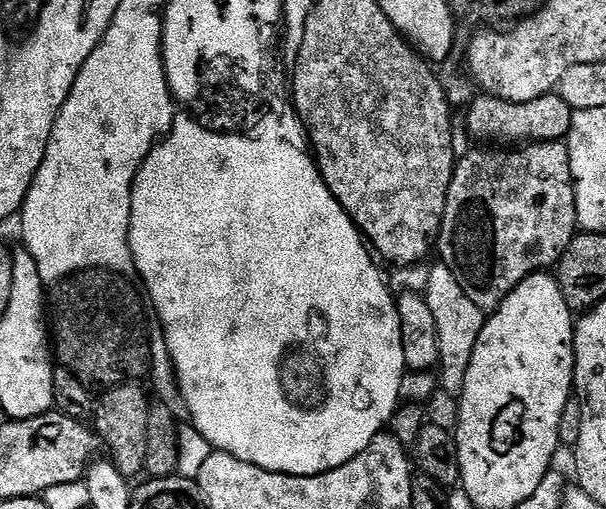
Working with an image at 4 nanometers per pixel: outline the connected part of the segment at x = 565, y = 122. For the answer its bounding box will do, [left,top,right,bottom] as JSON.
[466,92,575,147]

